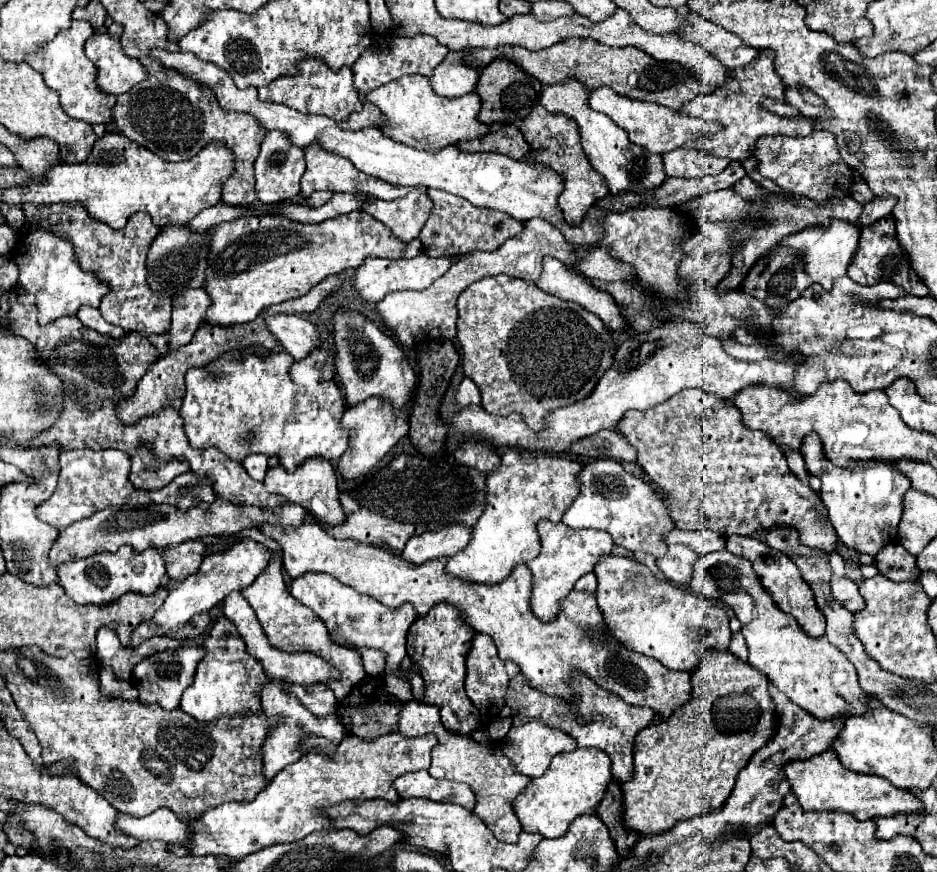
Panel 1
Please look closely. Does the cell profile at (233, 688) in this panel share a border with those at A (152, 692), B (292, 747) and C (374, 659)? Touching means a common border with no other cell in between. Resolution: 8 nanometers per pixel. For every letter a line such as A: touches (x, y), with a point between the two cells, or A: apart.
A: touches (194, 673)
B: touches (260, 694)
C: apart

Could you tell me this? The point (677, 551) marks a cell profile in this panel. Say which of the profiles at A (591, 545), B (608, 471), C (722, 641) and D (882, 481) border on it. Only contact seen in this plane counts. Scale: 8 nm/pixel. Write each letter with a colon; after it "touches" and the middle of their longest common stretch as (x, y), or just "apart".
A: apart
B: touches (665, 554)
C: touches (676, 584)
D: apart

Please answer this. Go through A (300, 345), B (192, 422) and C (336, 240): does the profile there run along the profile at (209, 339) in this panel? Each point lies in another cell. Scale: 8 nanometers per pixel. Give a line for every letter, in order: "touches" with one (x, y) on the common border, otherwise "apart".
A: touches (271, 331)
B: touches (205, 364)
C: touches (233, 324)

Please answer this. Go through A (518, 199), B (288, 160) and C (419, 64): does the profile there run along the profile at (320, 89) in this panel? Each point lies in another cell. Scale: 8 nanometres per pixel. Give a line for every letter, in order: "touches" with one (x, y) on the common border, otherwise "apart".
A: touches (293, 108)
B: apart
C: touches (354, 85)

